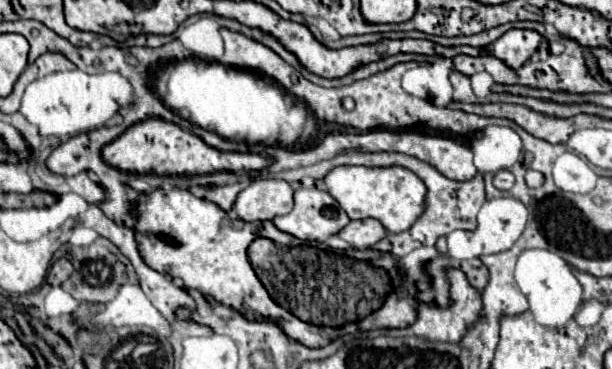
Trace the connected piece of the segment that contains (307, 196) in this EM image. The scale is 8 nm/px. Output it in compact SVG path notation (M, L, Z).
M296 189L294 209L288 215L276 217L274 225L298 239L326 241L350 223L346 211L320 189Z

